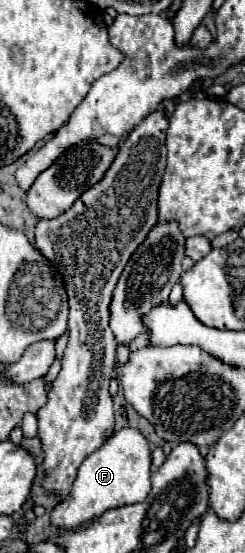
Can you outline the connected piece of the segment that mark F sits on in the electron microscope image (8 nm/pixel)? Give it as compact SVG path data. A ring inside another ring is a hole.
M133 428L117 430L107 442L95 450L79 466L69 496L51 512L51 520L59 528L77 528L79 524L101 516L105 510L143 502L151 492L151 450L145 434Z

